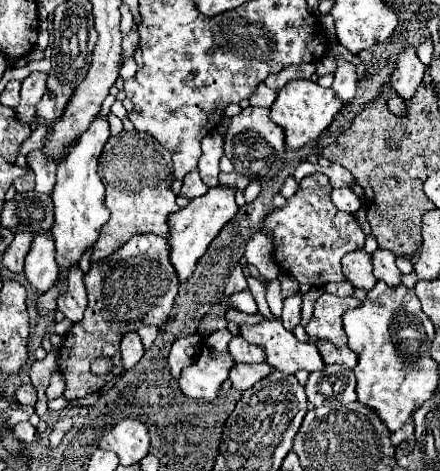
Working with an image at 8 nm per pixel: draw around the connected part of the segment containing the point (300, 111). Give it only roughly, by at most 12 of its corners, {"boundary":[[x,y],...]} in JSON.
{"boundary":[[292,80],[270,120],[302,148],[330,126],[342,102],[332,88]]}

